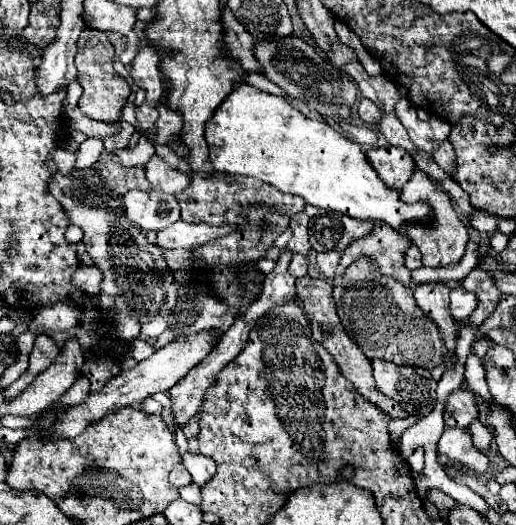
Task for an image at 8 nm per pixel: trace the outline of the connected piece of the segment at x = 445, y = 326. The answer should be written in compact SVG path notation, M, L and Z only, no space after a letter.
M439 282L419 284L415 288L415 300L419 308L425 312L425 316L429 316L437 324L445 344L445 354L453 354L459 324L455 324L457 320L449 316L449 288Z

